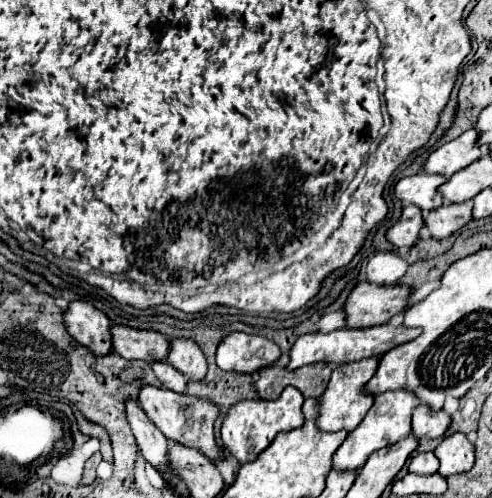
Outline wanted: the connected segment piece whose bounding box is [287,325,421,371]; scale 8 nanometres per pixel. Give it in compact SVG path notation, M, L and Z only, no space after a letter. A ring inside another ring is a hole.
M375 325L375 327L367 327L367 329L337 329L331 333L307 333L301 335L291 351L289 351L289 365L287 369L299 369L303 365L309 363L333 363L333 365L341 365L341 363L351 363L351 361L359 361L359 359L367 359L371 355L385 355L387 351L391 351L393 347L407 343L411 339L415 339L421 333L421 329L409 329L409 327L391 327L391 325Z

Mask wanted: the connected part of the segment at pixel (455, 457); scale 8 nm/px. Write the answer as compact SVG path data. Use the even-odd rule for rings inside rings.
M459 431L453 433L453 435L449 435L449 437L445 437L437 445L435 455L437 455L439 463L441 463L439 473L443 477L469 471L473 467L473 463L475 463L473 443L467 439L465 433L459 433Z

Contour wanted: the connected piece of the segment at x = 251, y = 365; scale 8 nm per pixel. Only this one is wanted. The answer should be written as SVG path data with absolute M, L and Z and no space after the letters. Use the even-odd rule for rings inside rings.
M231 331L219 341L217 365L223 371L255 373L257 369L279 359L279 355L279 347L265 337L249 335L243 331Z

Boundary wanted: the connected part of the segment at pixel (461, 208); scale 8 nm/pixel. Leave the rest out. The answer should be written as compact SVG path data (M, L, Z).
M473 201L465 203L449 203L425 215L425 227L429 229L433 239L443 239L461 229L471 219Z

